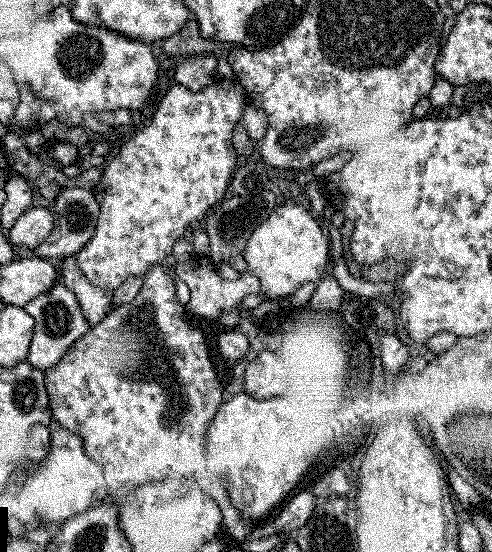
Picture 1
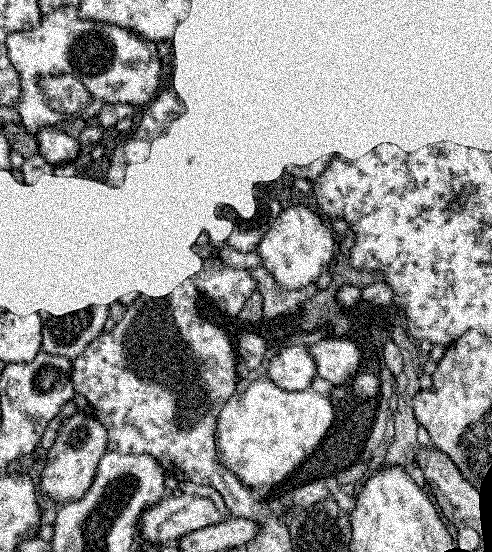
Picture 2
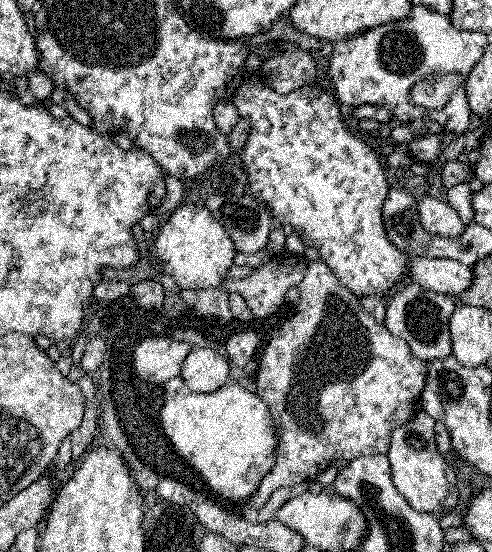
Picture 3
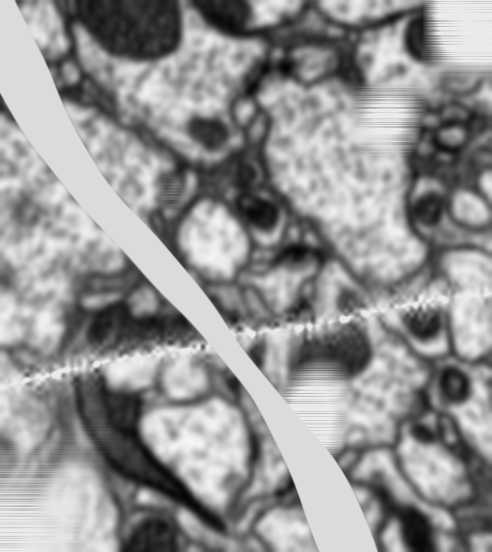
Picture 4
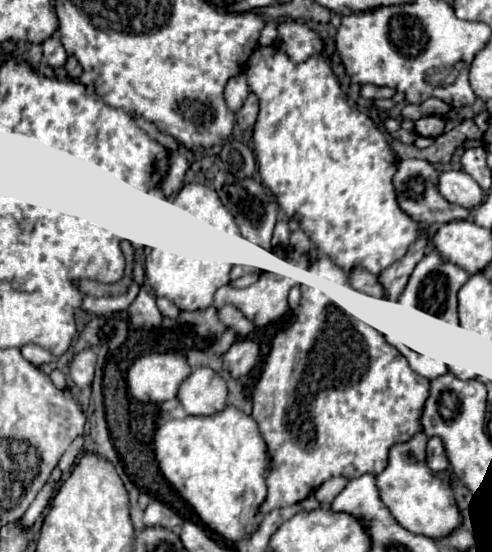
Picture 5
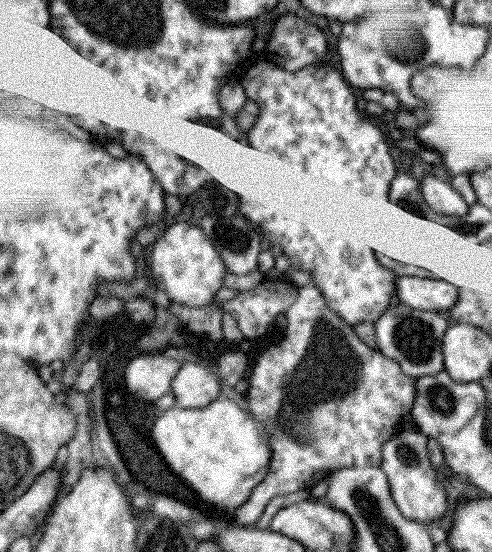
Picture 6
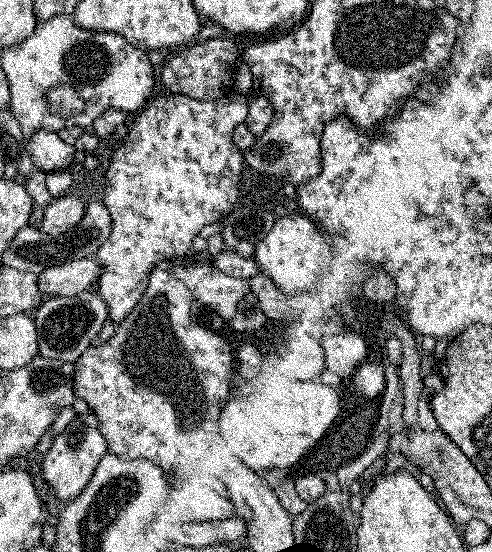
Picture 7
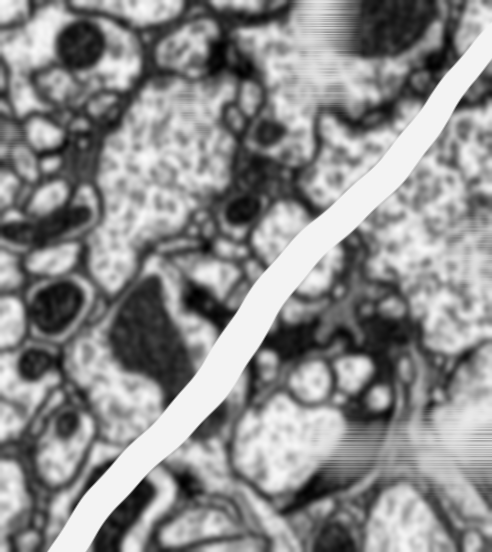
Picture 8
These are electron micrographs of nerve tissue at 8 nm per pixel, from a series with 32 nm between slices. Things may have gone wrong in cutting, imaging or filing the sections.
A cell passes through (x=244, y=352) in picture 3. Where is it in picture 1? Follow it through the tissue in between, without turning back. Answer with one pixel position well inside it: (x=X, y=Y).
(x=233, y=345)

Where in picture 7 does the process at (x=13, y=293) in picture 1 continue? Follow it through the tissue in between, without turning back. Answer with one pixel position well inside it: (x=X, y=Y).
(x=66, y=280)

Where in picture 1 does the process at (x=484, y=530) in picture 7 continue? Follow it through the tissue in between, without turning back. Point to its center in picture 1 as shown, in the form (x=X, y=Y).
(x=471, y=542)

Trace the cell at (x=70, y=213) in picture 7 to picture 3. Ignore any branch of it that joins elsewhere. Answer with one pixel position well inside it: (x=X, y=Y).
(x=440, y=221)

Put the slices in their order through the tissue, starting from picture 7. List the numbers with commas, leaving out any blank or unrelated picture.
7, 8, 2, 6, 3, 4, 5, 1

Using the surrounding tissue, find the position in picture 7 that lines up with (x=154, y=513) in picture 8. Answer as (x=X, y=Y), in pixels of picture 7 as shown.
(x=140, y=511)

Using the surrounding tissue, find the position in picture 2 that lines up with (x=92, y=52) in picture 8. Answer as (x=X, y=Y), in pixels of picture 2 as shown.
(x=104, y=62)

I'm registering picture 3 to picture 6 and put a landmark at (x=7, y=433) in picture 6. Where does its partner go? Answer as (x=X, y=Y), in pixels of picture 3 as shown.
(x=13, y=418)

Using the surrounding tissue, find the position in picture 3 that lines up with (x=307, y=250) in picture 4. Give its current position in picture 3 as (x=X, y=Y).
(x=292, y=255)

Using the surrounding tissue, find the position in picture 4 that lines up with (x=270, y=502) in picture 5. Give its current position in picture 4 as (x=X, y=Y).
(x=255, y=488)

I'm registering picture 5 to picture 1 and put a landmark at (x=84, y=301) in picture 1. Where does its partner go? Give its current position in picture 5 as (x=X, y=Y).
(x=404, y=278)

